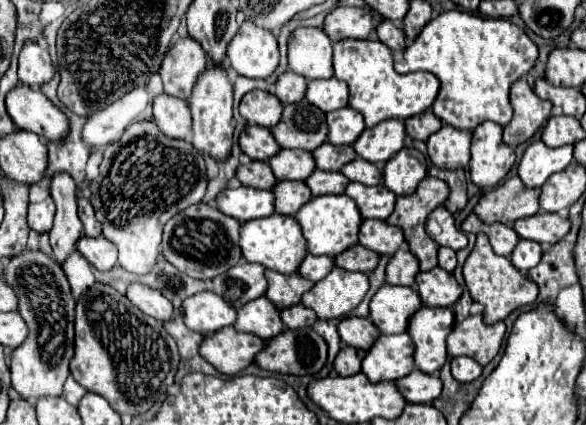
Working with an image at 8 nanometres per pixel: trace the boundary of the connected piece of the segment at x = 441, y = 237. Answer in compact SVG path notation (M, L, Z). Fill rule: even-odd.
M444 206L436 208L428 216L426 232L434 242L438 242L438 246L448 246L452 250L462 250L468 246L468 238L460 228L456 228L454 216Z

